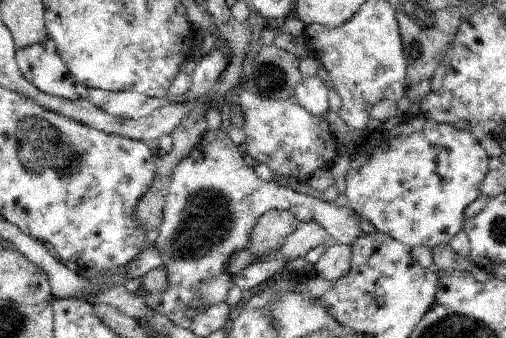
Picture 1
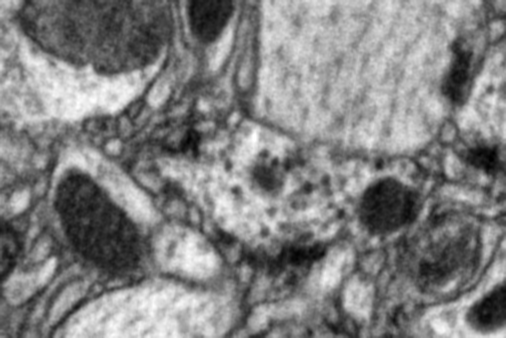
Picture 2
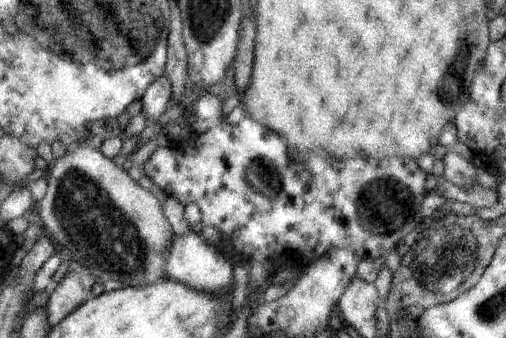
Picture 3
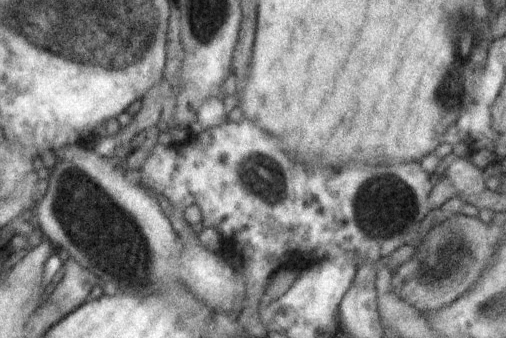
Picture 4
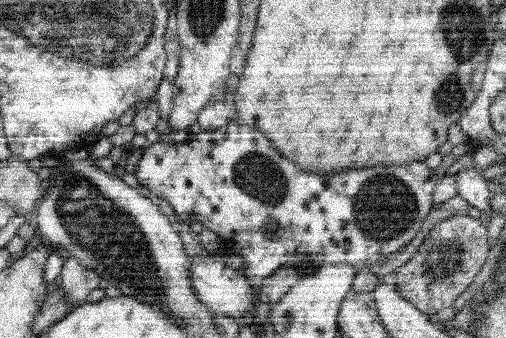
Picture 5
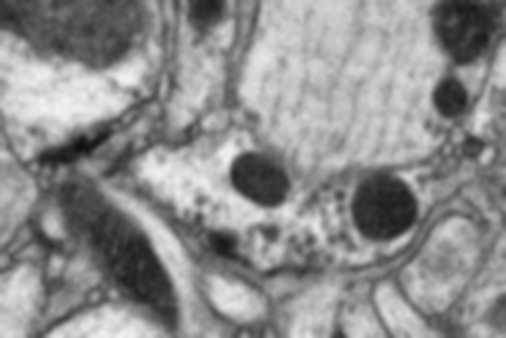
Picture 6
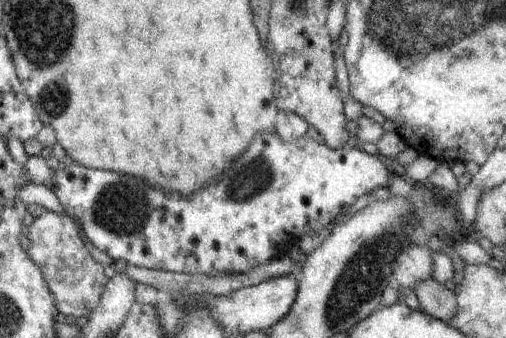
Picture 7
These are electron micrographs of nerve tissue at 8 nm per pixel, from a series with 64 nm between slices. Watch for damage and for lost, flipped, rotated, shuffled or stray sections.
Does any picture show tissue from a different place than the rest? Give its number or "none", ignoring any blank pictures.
1

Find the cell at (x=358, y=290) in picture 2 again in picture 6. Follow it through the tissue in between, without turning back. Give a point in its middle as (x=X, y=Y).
(x=359, y=327)

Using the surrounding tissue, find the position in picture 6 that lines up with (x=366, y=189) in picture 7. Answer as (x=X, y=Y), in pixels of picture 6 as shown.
(x=139, y=189)

